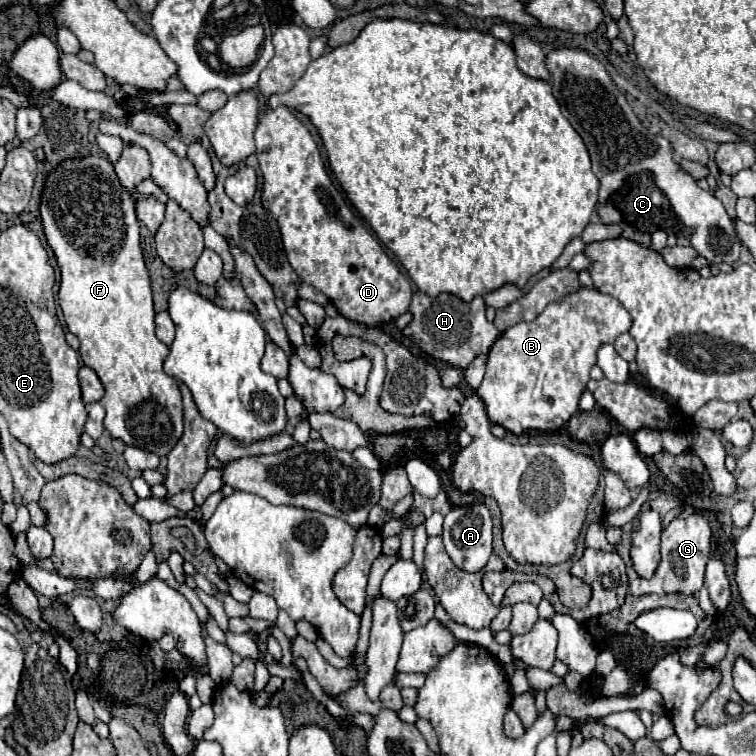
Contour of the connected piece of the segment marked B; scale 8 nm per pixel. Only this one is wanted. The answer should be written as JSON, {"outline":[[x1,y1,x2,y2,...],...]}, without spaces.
{"outline":[[581,287,579,291,565,295,561,301,549,303,535,321,523,321,503,331,489,351,485,379,477,393,485,403,489,421,503,425,515,435,529,429,557,431,563,427,579,411,579,397,591,379,589,371,597,363,597,349,605,343,613,343,621,333,629,331,629,327,629,313,617,303,617,299,611,299,597,289]]}

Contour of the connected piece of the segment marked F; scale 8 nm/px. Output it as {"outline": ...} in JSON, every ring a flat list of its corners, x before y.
{"outline":[[89,155,67,159,55,169,55,173,49,175,41,199,41,217,47,243,61,267,59,305,63,309,65,323,81,341,81,359,97,373,105,387,105,397,101,399,101,405,107,411,105,429,111,437,121,439,125,445,163,457,183,435,183,405,177,381,163,371,163,361,169,355,169,347,155,337,153,297,139,247,141,235,133,205,135,199,125,195,125,189,113,171,113,163,105,157]]}

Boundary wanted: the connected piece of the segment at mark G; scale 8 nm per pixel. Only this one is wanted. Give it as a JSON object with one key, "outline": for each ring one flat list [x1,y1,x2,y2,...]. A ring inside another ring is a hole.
{"outline":[[699,513,689,515,687,519,673,519,661,535,661,565,655,571,651,579,635,579,629,583,631,595,643,595,643,593,685,593,695,595,703,585,703,573,705,565,712,556,711,541,712,532,705,517]]}

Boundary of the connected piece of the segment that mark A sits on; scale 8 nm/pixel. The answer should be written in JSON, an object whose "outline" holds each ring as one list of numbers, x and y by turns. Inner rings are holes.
{"outline":[[465,505,465,507,453,507,447,515,445,515,445,525,443,525,443,545,449,553,449,557,453,559,453,563,459,569,465,571,481,571,493,549,491,549,491,515,489,509,485,505]]}

